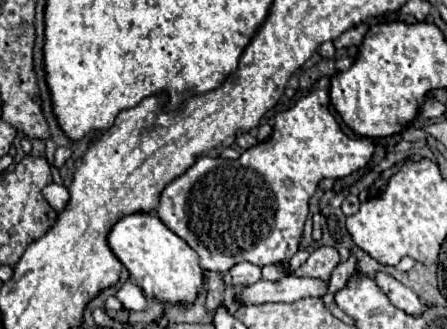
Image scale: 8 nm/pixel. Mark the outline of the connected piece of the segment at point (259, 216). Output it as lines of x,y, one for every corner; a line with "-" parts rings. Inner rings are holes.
323,76
313,84
307,96
295,102
293,108
275,116
275,128
267,140
247,148
237,160
199,158
183,176
167,184
159,198
157,216
199,254
203,270
227,272
239,262
251,262
259,268
283,262
299,250
303,224
309,214
309,198
315,194
319,182
323,178
349,176
363,168
373,152
375,146
369,140
351,138
341,130
337,118
329,110
329,78

